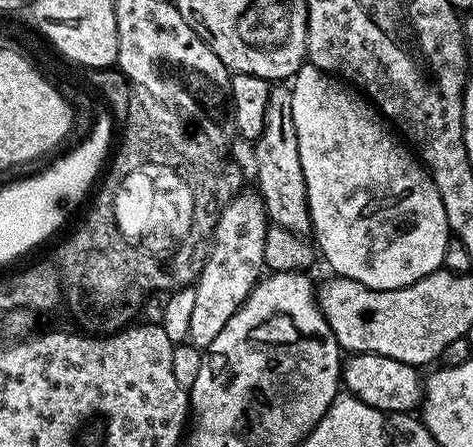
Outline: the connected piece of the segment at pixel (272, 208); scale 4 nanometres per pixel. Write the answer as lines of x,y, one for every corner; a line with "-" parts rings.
277,84
270,89
265,104
265,120
252,150
253,162
257,165
256,189
265,201
270,223
287,228
287,232
308,235
313,221
307,200
307,184
303,180
303,164
299,164
301,139
295,136
295,120
291,120
291,89
288,85

